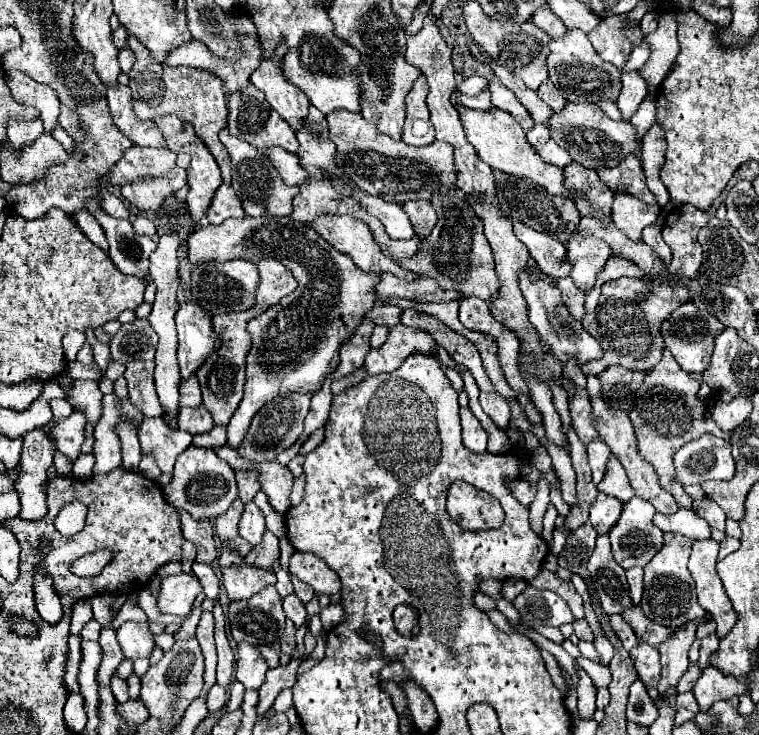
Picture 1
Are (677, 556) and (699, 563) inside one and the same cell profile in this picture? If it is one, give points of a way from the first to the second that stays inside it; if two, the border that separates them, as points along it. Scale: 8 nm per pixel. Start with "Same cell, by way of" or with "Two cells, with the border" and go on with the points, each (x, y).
Two cells, with the border (695, 541), (691, 547), (687, 567), (695, 582), (698, 604), (706, 610), (708, 616)

